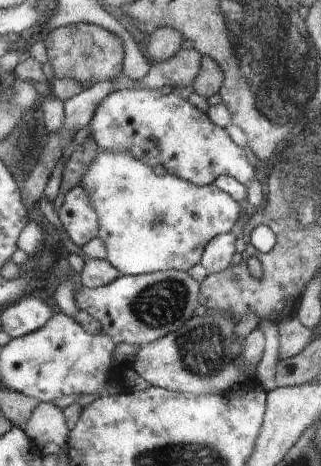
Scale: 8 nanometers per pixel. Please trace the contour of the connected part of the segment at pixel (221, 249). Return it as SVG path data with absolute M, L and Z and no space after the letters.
M234 233L216 235L203 251L201 264L210 271L218 273L232 264L232 257L236 249L237 237Z

